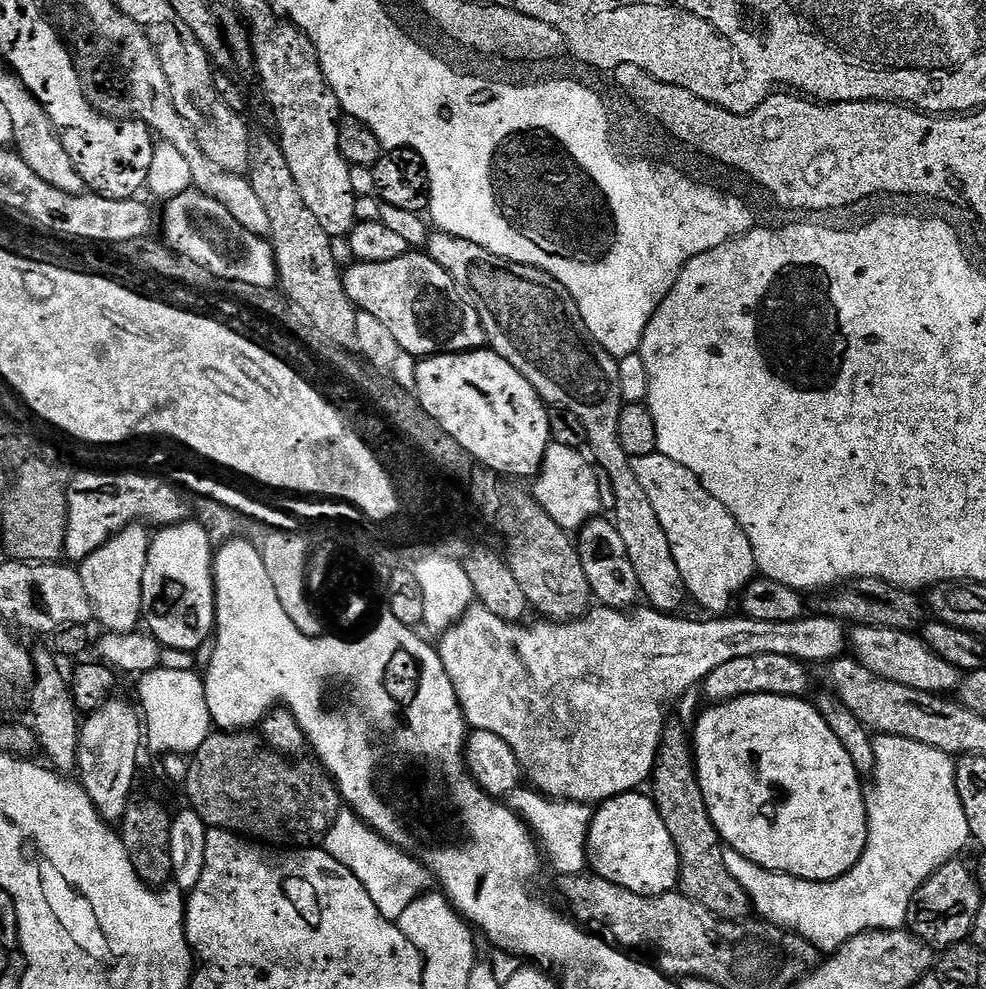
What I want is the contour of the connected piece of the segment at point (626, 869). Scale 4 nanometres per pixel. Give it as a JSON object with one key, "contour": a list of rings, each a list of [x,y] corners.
{"contour":[[[637,790],[612,796],[595,809],[588,831],[588,863],[595,875],[606,878],[606,882],[614,882],[614,886],[634,890],[634,894],[643,896],[661,896],[677,891],[680,883],[680,854],[676,849],[676,840],[662,820],[662,814],[656,809],[651,795],[644,793],[643,796],[642,793]]]}

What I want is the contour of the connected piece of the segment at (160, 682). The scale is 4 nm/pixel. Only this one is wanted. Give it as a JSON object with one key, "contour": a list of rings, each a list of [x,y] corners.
{"contour":[[[161,666],[139,677],[139,707],[146,721],[146,740],[160,754],[194,754],[214,731],[210,706],[206,706],[206,690],[201,673],[191,671]]]}

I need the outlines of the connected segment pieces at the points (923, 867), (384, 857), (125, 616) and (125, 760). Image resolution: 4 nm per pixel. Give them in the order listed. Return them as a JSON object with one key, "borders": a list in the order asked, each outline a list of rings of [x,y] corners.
{"borders":[[[[877,735],[875,739],[873,739],[872,745],[874,746],[874,762],[876,763],[876,768],[872,771],[872,775],[870,777],[870,783],[872,783],[872,789],[869,787],[866,792],[866,803],[868,806],[868,841],[866,842],[866,850],[862,850],[862,858],[858,858],[858,862],[854,865],[849,872],[846,874],[842,874],[838,877],[837,880],[825,880],[823,882],[819,880],[796,880],[792,876],[783,876],[780,872],[771,872],[770,870],[766,870],[762,866],[758,866],[754,862],[750,862],[746,858],[742,858],[742,854],[738,854],[737,852],[728,850],[725,851],[724,857],[726,858],[726,870],[730,870],[730,874],[734,874],[734,878],[738,878],[738,882],[743,886],[746,890],[746,894],[748,895],[748,899],[750,901],[751,907],[753,909],[756,908],[761,912],[763,919],[765,921],[771,922],[773,924],[779,924],[781,928],[789,931],[796,932],[803,940],[808,940],[815,946],[817,953],[820,954],[832,954],[835,953],[837,948],[840,948],[844,945],[847,940],[850,938],[854,938],[858,934],[862,934],[863,932],[894,932],[900,929],[903,929],[908,922],[908,907],[910,906],[910,902],[912,901],[912,895],[915,894],[917,890],[919,890],[924,883],[932,877],[932,873],[936,871],[937,868],[943,866],[943,864],[947,864],[950,860],[955,860],[957,857],[961,855],[960,851],[963,850],[967,844],[970,844],[970,826],[966,822],[966,810],[962,810],[962,802],[958,798],[958,786],[956,785],[956,766],[953,760],[953,757],[949,756],[948,753],[943,752],[942,750],[934,750],[934,746],[922,746],[922,742],[914,742],[913,740],[907,740],[906,738],[902,738],[901,736],[882,736]]],[[[352,809],[341,811],[334,826],[324,837],[322,846],[336,861],[354,873],[362,886],[366,886],[366,894],[370,894],[374,906],[378,906],[378,910],[387,920],[396,922],[402,912],[426,892],[424,865],[415,855],[395,848],[386,838],[379,836]]],[[[137,522],[130,525],[129,528],[123,528],[117,536],[110,538],[103,546],[98,550],[94,550],[94,554],[90,554],[90,558],[86,558],[78,565],[78,571],[80,577],[82,578],[82,586],[86,586],[86,594],[88,595],[88,600],[92,603],[92,611],[94,613],[95,623],[101,624],[101,629],[107,630],[109,632],[135,632],[137,631],[138,625],[142,620],[142,574],[146,574],[146,558],[148,557],[148,546],[150,543],[150,532],[143,523]]],[[[119,698],[107,700],[105,704],[98,706],[98,710],[87,713],[80,726],[81,747],[76,763],[78,783],[84,787],[86,794],[90,794],[90,802],[94,802],[98,814],[113,826],[119,825],[129,800],[134,796],[132,787],[136,784],[136,759],[140,756],[140,740],[142,744],[142,716],[135,707],[133,708]]]]}

